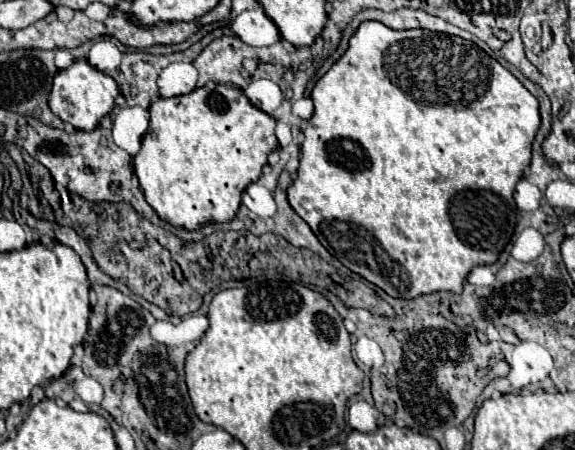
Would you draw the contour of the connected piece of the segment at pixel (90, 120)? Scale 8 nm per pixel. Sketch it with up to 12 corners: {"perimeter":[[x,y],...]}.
{"perimeter":[[86,59],[56,73],[48,105],[92,131],[120,95]]}

